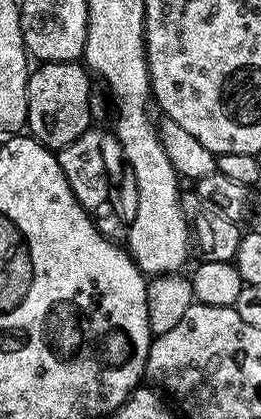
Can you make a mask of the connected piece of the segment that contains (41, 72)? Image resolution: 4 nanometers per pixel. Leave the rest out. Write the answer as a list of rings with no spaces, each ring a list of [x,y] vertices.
[[[51,61],[37,67],[29,73],[27,132],[45,148],[60,150],[75,142],[84,132],[90,131],[89,80],[91,81],[91,76],[81,62]]]

